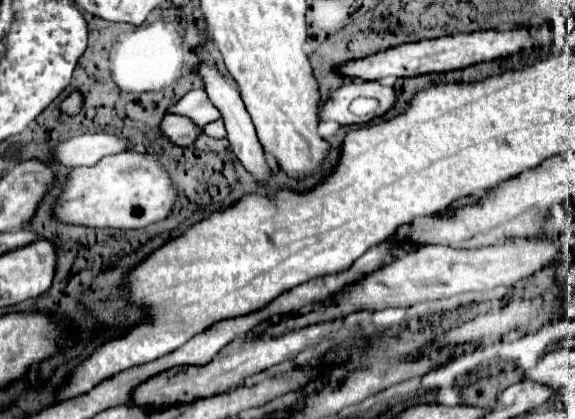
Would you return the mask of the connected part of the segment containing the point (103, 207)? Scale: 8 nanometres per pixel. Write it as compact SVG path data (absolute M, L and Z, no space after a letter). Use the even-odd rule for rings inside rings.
M122 151L100 159L92 167L74 167L54 203L54 217L66 225L140 229L168 215L176 201L176 187L154 155Z

